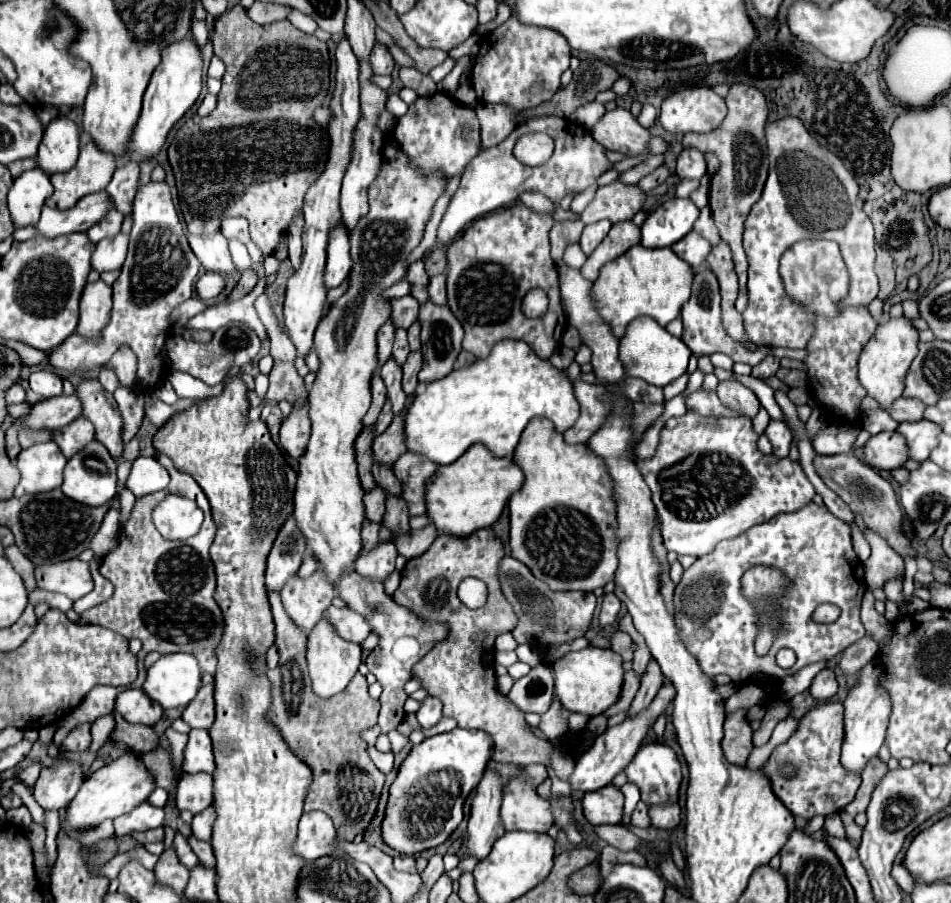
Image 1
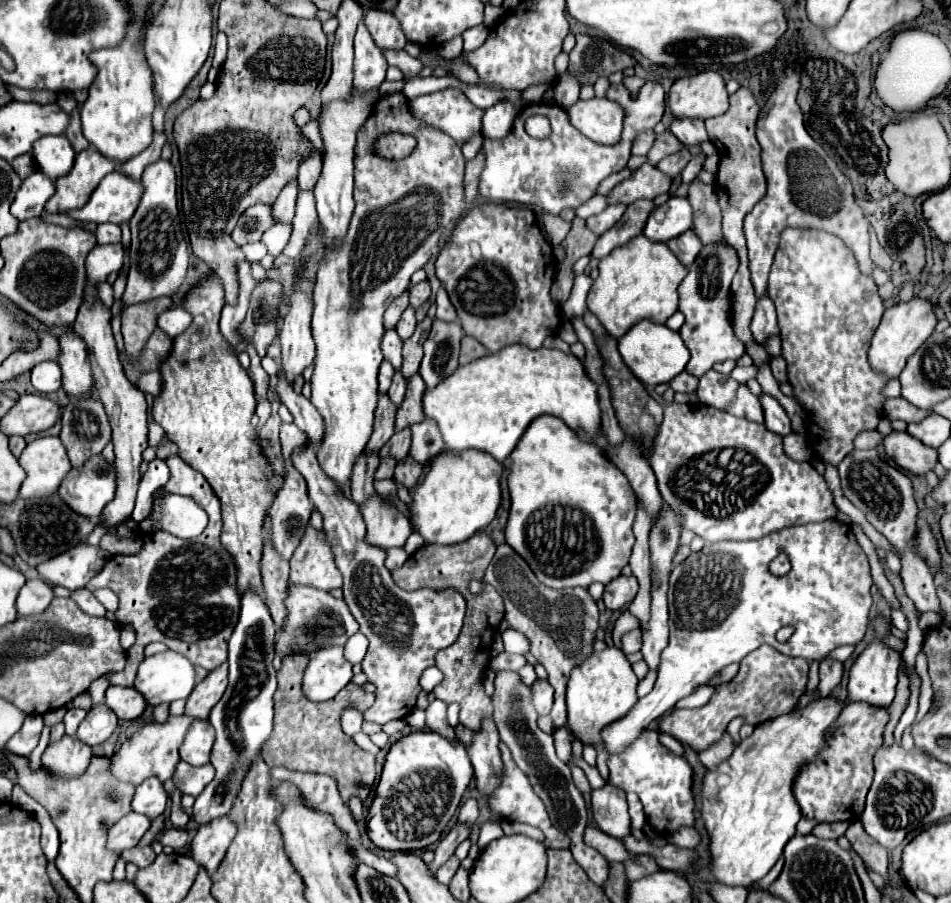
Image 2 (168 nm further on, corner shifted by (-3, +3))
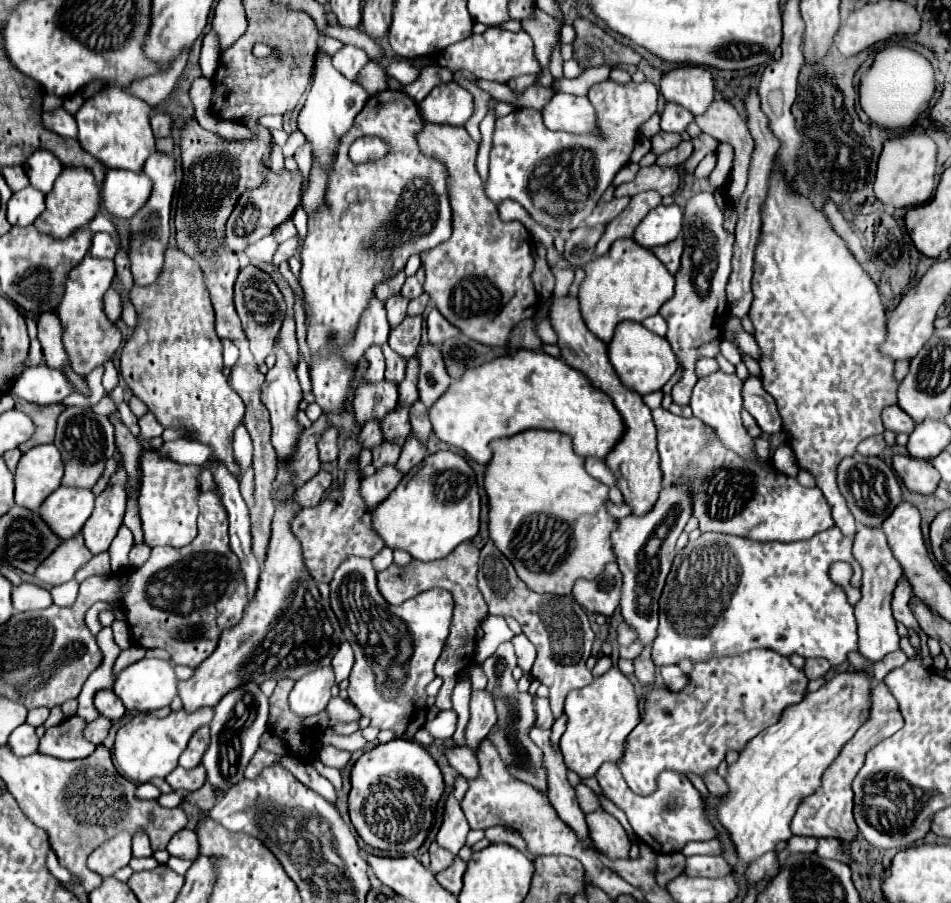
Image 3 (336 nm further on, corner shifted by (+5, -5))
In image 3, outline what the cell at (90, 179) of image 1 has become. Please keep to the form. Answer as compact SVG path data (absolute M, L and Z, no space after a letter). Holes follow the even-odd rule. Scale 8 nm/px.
M66 166L58 176L52 192L46 194L46 210L36 218L34 226L40 232L50 234L54 238L64 238L74 230L86 226L98 214L96 212L98 198L100 198L100 186L96 184L94 174L84 166Z

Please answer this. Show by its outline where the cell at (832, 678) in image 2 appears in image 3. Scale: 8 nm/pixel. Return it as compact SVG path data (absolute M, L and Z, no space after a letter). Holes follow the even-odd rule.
M806 660L804 674L808 680L820 680L828 674L828 670L830 670L828 660Z

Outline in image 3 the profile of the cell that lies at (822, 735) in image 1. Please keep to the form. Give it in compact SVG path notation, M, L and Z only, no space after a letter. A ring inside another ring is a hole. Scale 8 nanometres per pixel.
M884 682L876 684L870 692L868 720L856 730L852 740L848 740L844 744L838 758L826 768L826 772L822 774L820 788L800 802L798 810L794 814L794 820L792 820L792 832L796 836L816 836L816 838L830 836L830 838L838 838L838 840L854 840L856 834L858 834L858 828L856 828L856 822L854 822L854 816L852 816L852 808L854 808L852 782L854 782L856 774L860 772L860 768L864 766L866 752L872 746L876 746L878 742L882 742L884 738L898 732L902 726L904 726L904 720L898 712L898 704L896 704L894 696L890 696Z

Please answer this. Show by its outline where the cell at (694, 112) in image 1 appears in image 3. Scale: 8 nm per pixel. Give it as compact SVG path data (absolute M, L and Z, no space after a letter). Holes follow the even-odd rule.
M686 66L662 76L660 92L666 102L690 110L694 116L704 114L714 102L714 78L706 68Z

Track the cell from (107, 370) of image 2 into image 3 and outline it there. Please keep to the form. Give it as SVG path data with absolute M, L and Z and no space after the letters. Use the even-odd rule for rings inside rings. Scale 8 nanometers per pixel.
M118 458L116 472L112 474L106 490L96 498L96 508L90 520L82 528L82 536L92 554L108 550L118 528L122 526L126 512L126 488L128 488L128 474L122 460Z

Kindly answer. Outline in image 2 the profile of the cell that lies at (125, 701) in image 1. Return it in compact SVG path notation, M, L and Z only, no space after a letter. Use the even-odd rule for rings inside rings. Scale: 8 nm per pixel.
M110 686L106 690L106 706L114 710L120 720L136 720L146 710L146 700L134 688Z

